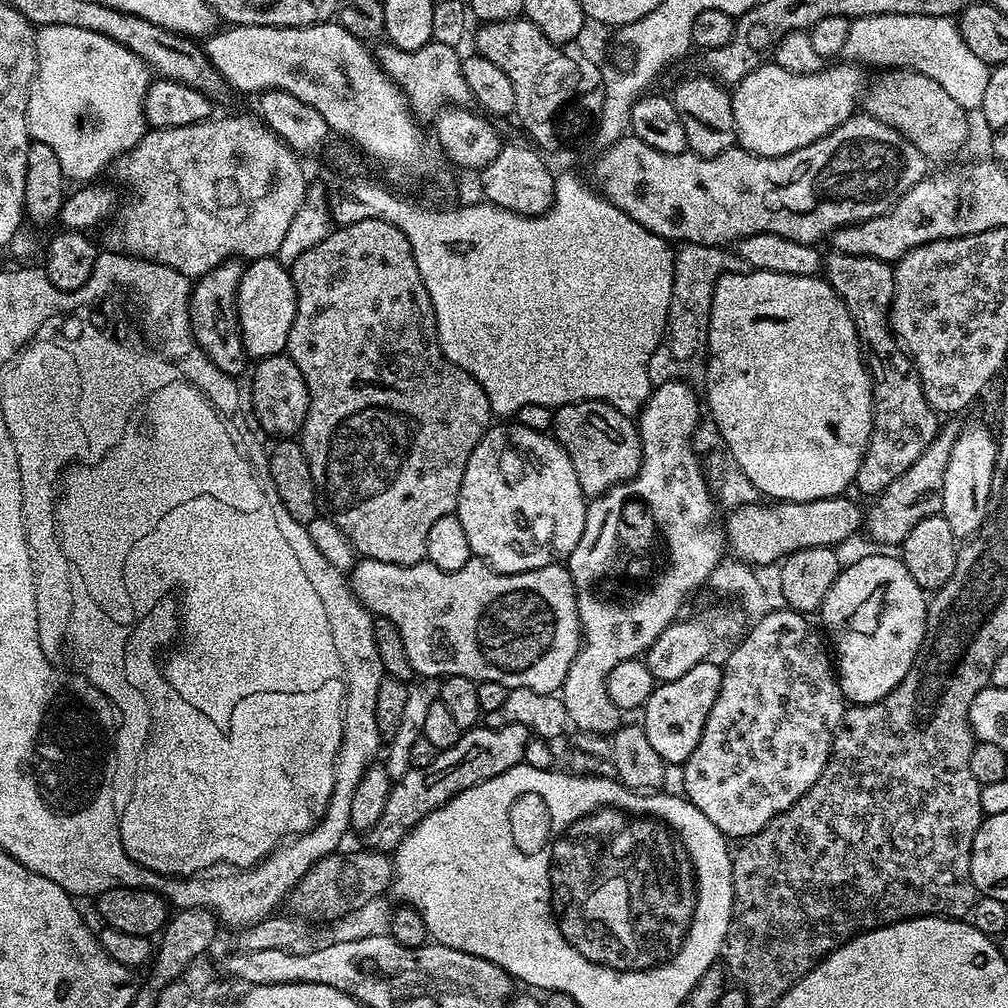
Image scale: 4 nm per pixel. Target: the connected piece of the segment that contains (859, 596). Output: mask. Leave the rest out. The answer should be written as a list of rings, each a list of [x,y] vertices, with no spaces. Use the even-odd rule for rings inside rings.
[[[864,556],[852,565],[841,567],[834,586],[830,586],[830,594],[818,609],[818,617],[824,623],[823,631],[828,631],[827,639],[832,639],[834,649],[834,667],[838,673],[840,689],[849,705],[878,702],[890,690],[906,678],[914,658],[924,641],[924,627],[928,617],[925,589],[910,578],[910,570],[906,570],[903,559],[892,556]]]

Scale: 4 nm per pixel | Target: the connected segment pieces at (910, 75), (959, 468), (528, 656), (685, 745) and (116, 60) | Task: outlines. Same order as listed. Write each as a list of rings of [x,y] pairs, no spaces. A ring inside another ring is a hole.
[[[892,70],[887,74],[867,85],[862,97],[863,111],[914,142],[929,161],[950,159],[968,140],[969,113],[926,74],[911,70]]]
[[[980,424],[961,427],[956,435],[950,462],[946,464],[946,482],[942,482],[942,514],[957,538],[975,536],[986,518],[996,469],[996,446],[993,429],[991,432]]]
[[[360,558],[355,561],[350,571],[350,583],[354,595],[372,613],[373,617],[381,616],[390,622],[394,622],[394,626],[402,634],[402,646],[406,646],[406,658],[410,658],[413,673],[420,678],[430,678],[426,676],[436,676],[435,678],[465,676],[477,682],[481,680],[498,682],[502,686],[509,688],[509,690],[513,688],[529,688],[530,690],[556,694],[559,693],[561,686],[564,684],[566,670],[570,670],[570,662],[574,662],[574,658],[580,653],[582,629],[578,618],[576,591],[567,567],[560,562],[547,564],[538,570],[530,570],[529,572],[496,572],[483,560],[473,558],[466,562],[466,566],[462,566],[462,570],[447,572],[446,570],[438,570],[438,566],[427,562],[419,564],[387,564],[386,562]]]
[[[711,659],[704,660],[698,666],[686,670],[682,678],[657,683],[650,698],[644,703],[642,727],[646,739],[654,746],[655,753],[661,755],[665,764],[685,764],[690,754],[694,754],[694,746],[698,746],[702,738],[706,718],[710,718],[710,710],[714,710],[724,673],[719,663],[712,663]]]
[[[46,26],[45,28],[39,29],[36,34],[36,78],[32,80],[30,98],[26,102],[28,135],[35,143],[50,146],[50,150],[54,150],[54,154],[58,154],[60,163],[65,166],[71,166],[73,164],[74,167],[80,168],[83,164],[104,164],[108,159],[111,161],[113,158],[119,158],[125,152],[131,150],[144,137],[146,131],[144,99],[146,98],[146,90],[148,89],[149,83],[150,69],[148,65],[142,62],[142,58],[138,58],[138,54],[126,50],[126,46],[122,46],[102,34],[94,34],[94,30],[78,30],[78,26]],[[84,112],[88,115],[89,122],[96,127],[90,129],[89,132],[84,132],[83,126],[80,125],[80,119],[83,118]]]

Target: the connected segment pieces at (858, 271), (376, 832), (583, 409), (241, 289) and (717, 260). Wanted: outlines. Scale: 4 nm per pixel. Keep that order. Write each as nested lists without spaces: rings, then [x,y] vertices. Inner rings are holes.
[[[829,251],[822,260],[822,276],[846,306],[858,334],[860,354],[872,377],[872,437],[854,485],[855,491],[875,498],[894,478],[906,474],[939,434],[941,417],[926,402],[926,394],[908,353],[892,335],[888,309],[894,296],[894,268],[887,260]]]
[[[507,724],[501,728],[477,726],[461,731],[454,746],[439,749],[431,762],[412,766],[403,778],[393,783],[382,815],[366,833],[367,847],[374,852],[391,853],[426,814],[450,802],[462,790],[498,778],[498,774],[506,774],[506,770],[524,763],[529,739],[528,728],[521,724]]]
[[[583,400],[560,405],[553,411],[550,432],[562,450],[566,450],[585,497],[601,496],[640,471],[642,441],[637,425],[633,417],[622,414],[606,402]]]
[[[263,256],[251,261],[244,269],[236,295],[242,342],[249,357],[257,361],[281,355],[288,347],[290,326],[294,326],[296,291],[292,273],[278,261],[276,256]]]
[[[684,244],[675,253],[674,286],[668,311],[668,325],[660,339],[658,350],[650,354],[650,382],[653,386],[682,380],[685,384],[699,385],[708,368],[708,331],[714,286],[721,274],[741,267],[742,261],[735,251],[711,244]]]

